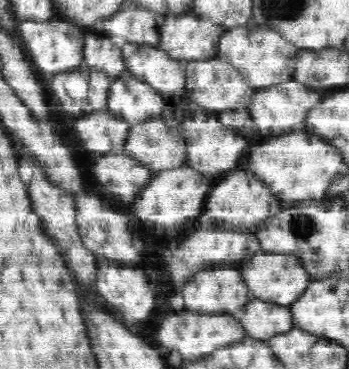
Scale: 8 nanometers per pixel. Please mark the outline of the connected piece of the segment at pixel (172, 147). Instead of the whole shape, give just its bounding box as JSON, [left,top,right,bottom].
[125,117,187,173]

